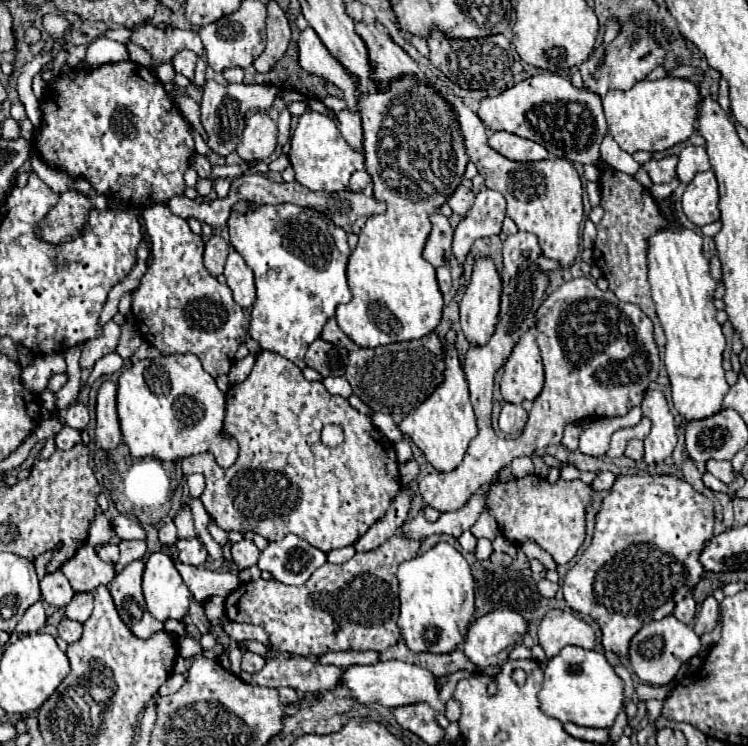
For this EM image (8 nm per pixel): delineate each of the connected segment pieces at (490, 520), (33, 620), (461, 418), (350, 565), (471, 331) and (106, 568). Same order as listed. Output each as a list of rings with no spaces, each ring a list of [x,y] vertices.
[[[484,510],[484,512],[478,516],[478,522],[472,526],[470,532],[472,532],[476,538],[488,538],[488,540],[494,540],[494,538],[500,534],[498,522],[494,520],[494,516],[492,516],[488,510]]]
[[[36,602],[32,604],[24,616],[20,618],[20,622],[16,624],[16,634],[18,636],[26,636],[26,634],[36,634],[42,630],[42,626],[46,624],[46,614],[44,614],[44,606],[42,602]]]
[[[446,350],[446,382],[434,390],[434,394],[422,402],[416,410],[412,410],[398,428],[406,432],[412,442],[422,450],[426,460],[438,470],[438,472],[452,472],[456,470],[466,454],[466,448],[470,440],[478,434],[476,428],[476,416],[468,398],[468,386],[464,372],[460,368],[460,360],[454,350]]]
[[[400,532],[388,538],[382,546],[370,552],[358,552],[344,564],[326,562],[320,566],[306,584],[302,586],[286,586],[276,580],[256,580],[240,584],[226,598],[226,616],[232,622],[246,622],[262,626],[272,640],[270,650],[274,652],[290,652],[306,658],[320,658],[334,650],[376,650],[382,652],[394,646],[400,640],[400,630],[396,626],[398,620],[398,578],[396,570],[402,562],[418,556],[422,540],[412,540],[402,536]]]
[[[480,256],[474,260],[472,278],[464,290],[462,302],[460,302],[460,326],[468,338],[470,344],[486,344],[490,334],[494,332],[494,324],[498,320],[498,308],[500,308],[500,274],[496,270],[496,264],[490,256]]]
[[[84,544],[62,566],[62,572],[68,578],[74,592],[88,592],[100,584],[110,584],[116,576],[116,564],[96,558],[94,548],[90,544]]]

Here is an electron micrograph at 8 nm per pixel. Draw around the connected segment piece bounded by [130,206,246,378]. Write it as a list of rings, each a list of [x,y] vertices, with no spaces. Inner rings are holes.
[[[150,206],[142,212],[146,234],[150,240],[152,264],[142,276],[140,284],[130,292],[132,294],[132,314],[136,318],[136,328],[142,338],[156,346],[162,354],[194,354],[200,358],[204,370],[216,378],[218,374],[228,374],[234,364],[234,354],[246,338],[246,316],[242,308],[232,300],[232,292],[226,284],[220,284],[204,268],[204,240],[198,234],[192,234],[188,222],[170,212],[168,206]]]

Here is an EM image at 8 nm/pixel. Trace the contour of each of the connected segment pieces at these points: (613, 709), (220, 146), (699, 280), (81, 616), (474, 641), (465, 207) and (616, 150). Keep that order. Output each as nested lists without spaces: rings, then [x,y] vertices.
[[[566,646],[548,662],[544,670],[540,704],[544,714],[560,722],[572,722],[590,728],[610,728],[622,708],[622,680],[604,654],[578,646]]]
[[[208,80],[206,86],[204,86],[200,108],[202,108],[202,124],[208,132],[208,146],[212,148],[212,152],[222,154],[222,156],[228,156],[230,152],[234,152],[238,138],[242,136],[242,130],[244,130],[246,112],[250,112],[250,110],[270,110],[278,92],[280,90],[276,86],[268,86],[268,84],[222,86],[214,80]]]
[[[680,224],[674,226],[676,230],[660,230],[650,238],[648,280],[666,334],[664,364],[670,378],[672,402],[684,422],[692,422],[710,418],[724,408],[722,400],[730,388],[722,368],[726,338],[714,318],[717,313],[714,306],[716,282],[712,280],[708,260],[702,254],[702,238]]]
[[[76,594],[66,606],[64,606],[64,614],[70,620],[76,622],[86,622],[88,616],[92,612],[92,598],[90,594]]]
[[[494,610],[470,624],[462,650],[478,668],[498,666],[508,660],[514,644],[520,644],[524,634],[526,622],[520,614]]]
[[[460,186],[452,196],[450,196],[450,208],[454,214],[458,214],[460,218],[466,218],[472,204],[474,204],[474,192],[466,186]]]
[[[606,136],[606,138],[602,140],[602,144],[600,144],[600,156],[602,156],[602,160],[604,160],[608,166],[612,166],[614,170],[624,172],[624,174],[628,174],[628,176],[634,176],[634,174],[638,172],[638,168],[640,168],[640,164],[638,164],[628,152],[624,152],[624,150],[614,142],[614,138],[610,138],[610,136]]]

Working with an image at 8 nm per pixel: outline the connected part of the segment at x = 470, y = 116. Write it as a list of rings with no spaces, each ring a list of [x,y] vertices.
[[[438,86],[450,102],[454,102],[454,110],[458,110],[458,124],[462,126],[462,134],[466,138],[466,148],[470,160],[478,166],[478,172],[484,176],[486,186],[498,190],[506,198],[506,216],[510,216],[520,230],[528,230],[538,236],[542,242],[542,254],[548,258],[556,258],[560,266],[570,266],[578,254],[580,246],[580,224],[584,218],[582,206],[582,182],[574,168],[574,164],[566,158],[548,158],[540,162],[514,162],[490,148],[486,128],[482,120],[464,106],[456,96],[448,94]]]

